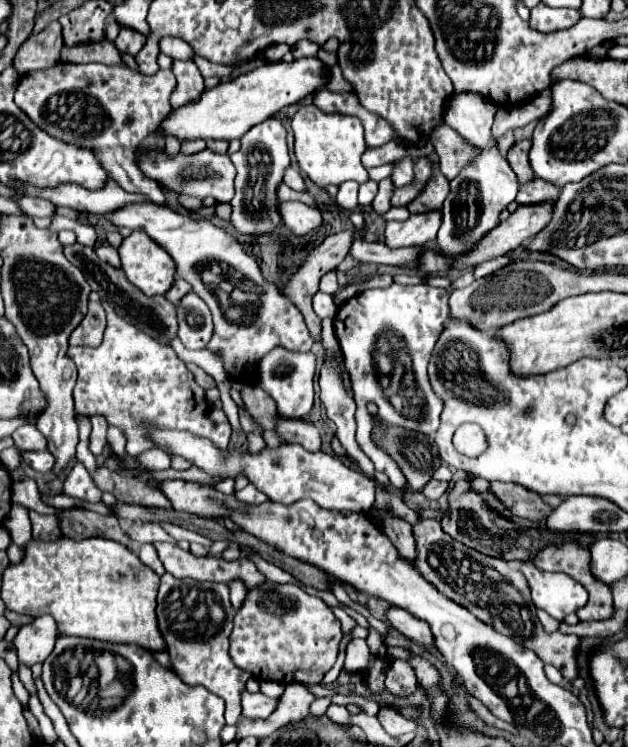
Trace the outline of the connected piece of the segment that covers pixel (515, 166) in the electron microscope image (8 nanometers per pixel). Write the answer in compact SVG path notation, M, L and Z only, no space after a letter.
M519 141L507 153L507 161L509 161L511 169L515 171L519 183L525 183L535 177L531 171L531 165L529 165L529 157L527 157L529 149L531 149L531 141Z

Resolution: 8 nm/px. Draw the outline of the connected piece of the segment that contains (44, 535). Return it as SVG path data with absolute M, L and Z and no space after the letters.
M29 509L29 519L31 519L31 525L33 525L33 539L49 541L49 539L61 537L55 515L41 515L41 513Z

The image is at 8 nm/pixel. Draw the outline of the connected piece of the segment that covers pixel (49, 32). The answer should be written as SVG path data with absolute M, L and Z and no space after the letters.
M51 21L43 31L31 35L21 43L21 49L13 59L13 67L19 75L37 69L49 69L61 61L59 59L61 47L63 47L61 25L57 21Z

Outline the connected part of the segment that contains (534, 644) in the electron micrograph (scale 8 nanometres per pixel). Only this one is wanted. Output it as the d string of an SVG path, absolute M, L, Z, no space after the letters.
M425 519L413 527L415 541L417 541L417 571L431 581L437 591L451 601L459 603L461 607L469 609L479 621L491 625L493 629L513 637L513 641L523 643L525 647L533 649L537 657L545 663L555 665L567 681L577 677L577 635L563 635L563 633L545 633L543 625L537 619L537 607L531 601L529 585L525 575L517 569L517 565L507 563L497 557L483 555L475 549L461 545L459 541L451 539L437 521Z

